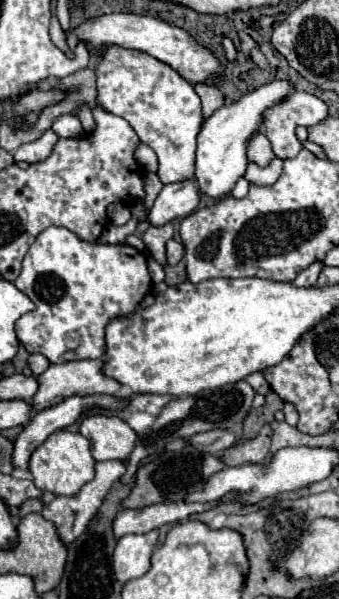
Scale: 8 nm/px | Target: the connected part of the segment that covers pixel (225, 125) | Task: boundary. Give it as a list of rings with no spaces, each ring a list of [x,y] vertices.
[[[272,80],[262,84],[260,88],[244,94],[230,106],[218,108],[200,128],[198,132],[198,148],[196,148],[196,182],[202,194],[208,194],[216,200],[228,196],[238,178],[244,176],[248,158],[246,150],[252,142],[254,134],[262,126],[264,112],[280,102],[284,102],[294,92],[294,84],[290,80]]]

